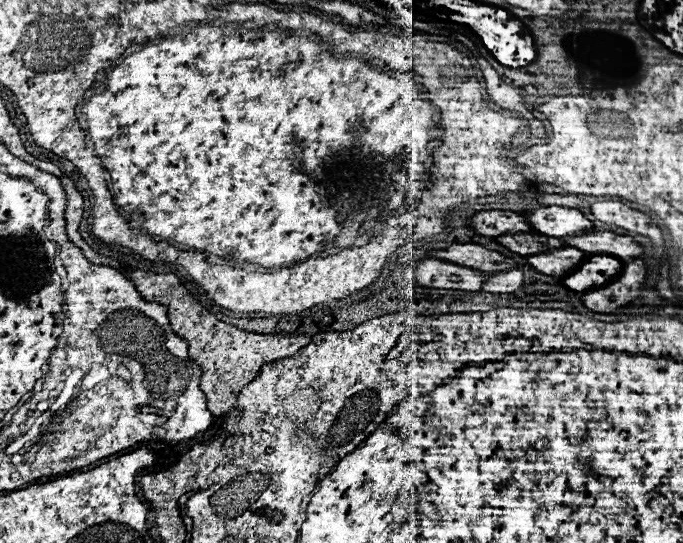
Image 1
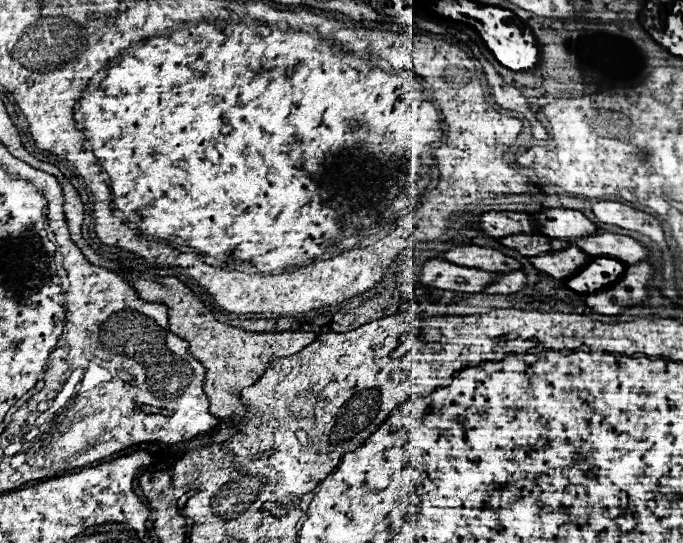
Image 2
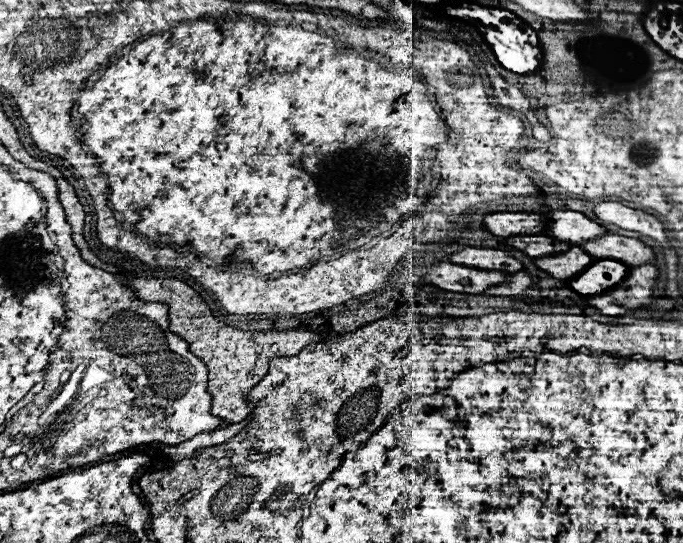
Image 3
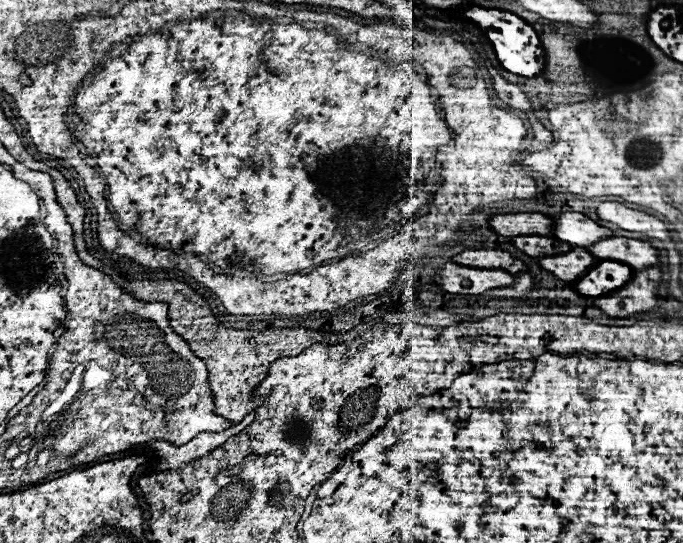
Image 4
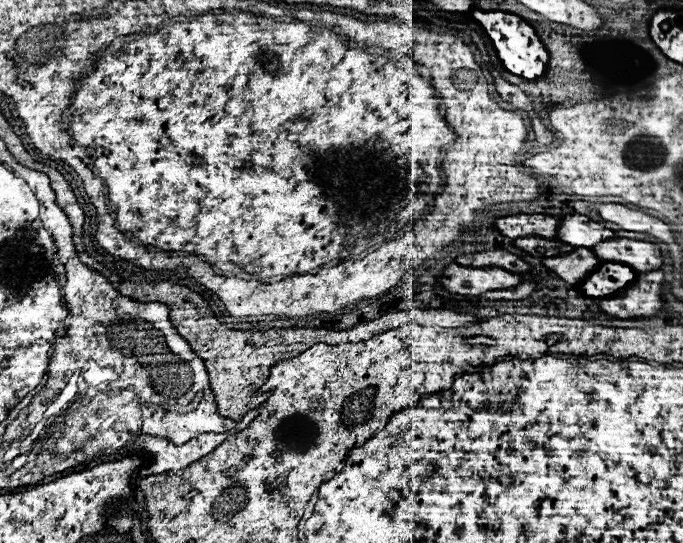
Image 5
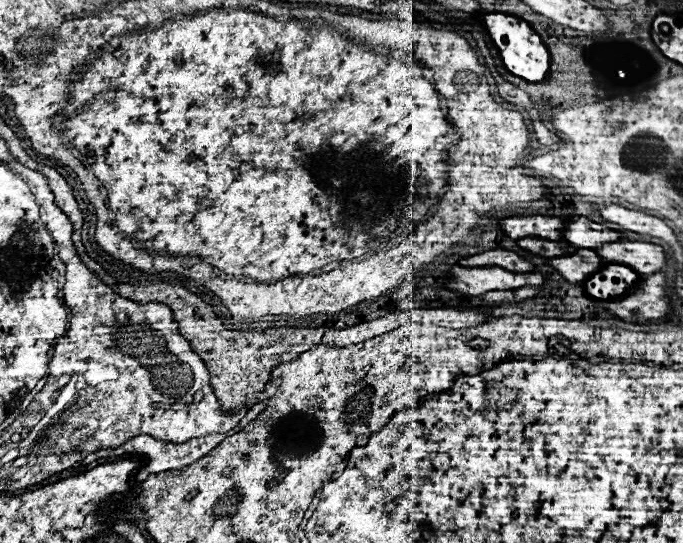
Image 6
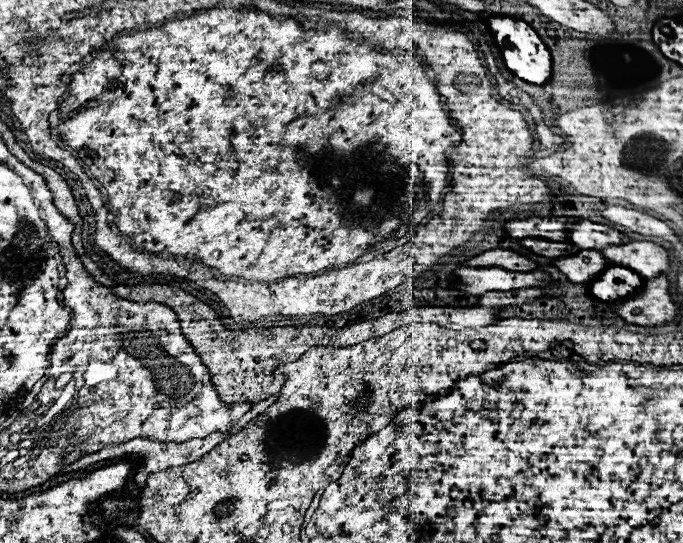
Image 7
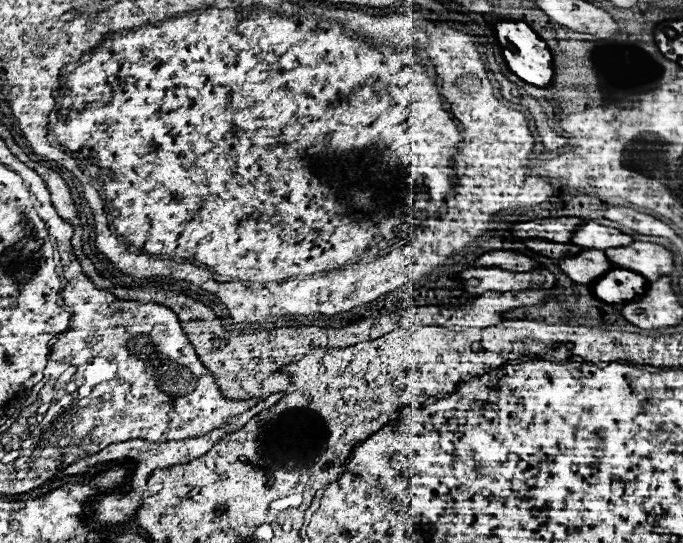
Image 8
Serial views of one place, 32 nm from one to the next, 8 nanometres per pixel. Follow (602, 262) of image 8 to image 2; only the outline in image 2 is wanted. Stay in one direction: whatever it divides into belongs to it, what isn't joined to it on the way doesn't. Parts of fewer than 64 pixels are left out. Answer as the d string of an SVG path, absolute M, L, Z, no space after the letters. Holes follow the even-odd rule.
M570 246L564 252L552 252L550 256L536 256L530 262L540 272L546 272L552 278L558 278L558 280L566 280L572 274L576 274L582 266L586 266L588 260L590 260L590 256L586 256L586 252L582 252L576 246Z

